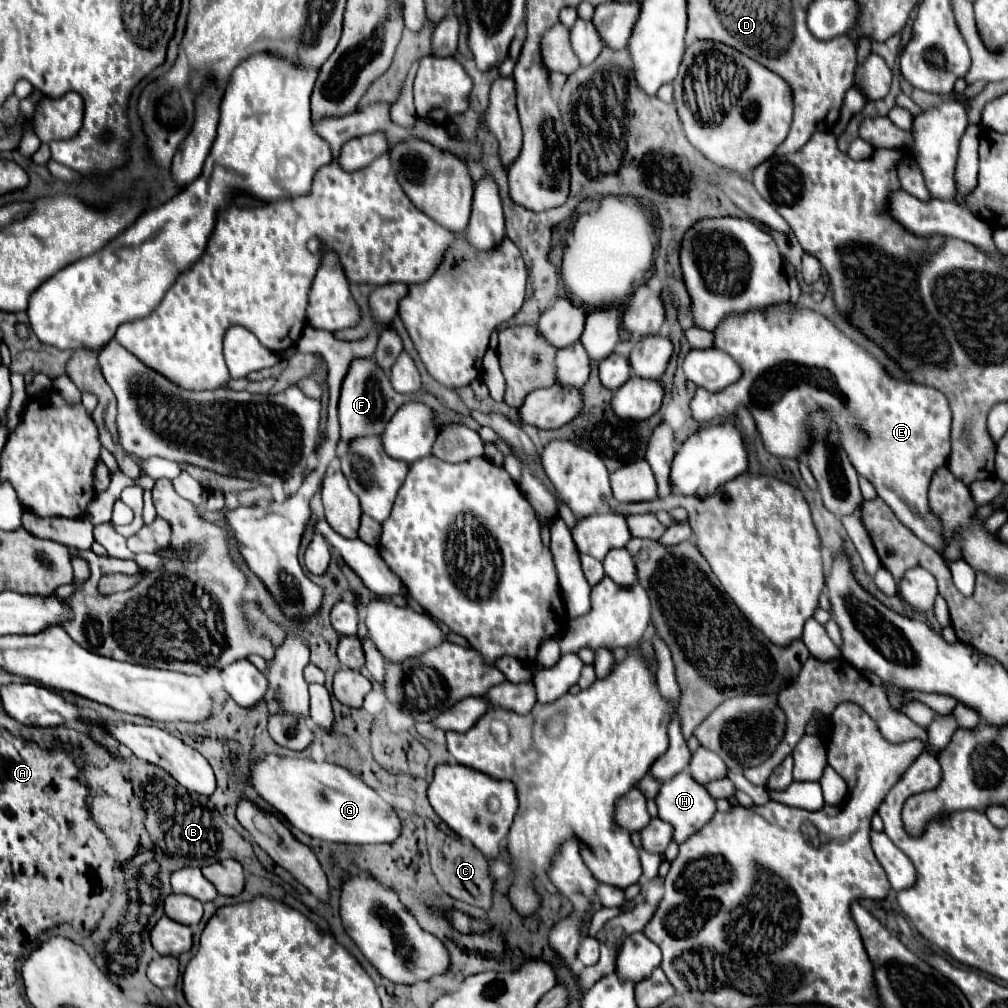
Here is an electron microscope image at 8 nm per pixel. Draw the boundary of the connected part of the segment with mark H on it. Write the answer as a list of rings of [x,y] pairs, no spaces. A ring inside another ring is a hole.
[[[680,772],[676,774],[676,778],[662,782],[660,792],[656,796],[656,804],[658,804],[658,818],[674,826],[676,842],[688,840],[692,834],[696,834],[696,830],[700,830],[716,814],[716,800],[712,798],[712,794],[708,794],[706,786],[698,784],[688,772]]]

